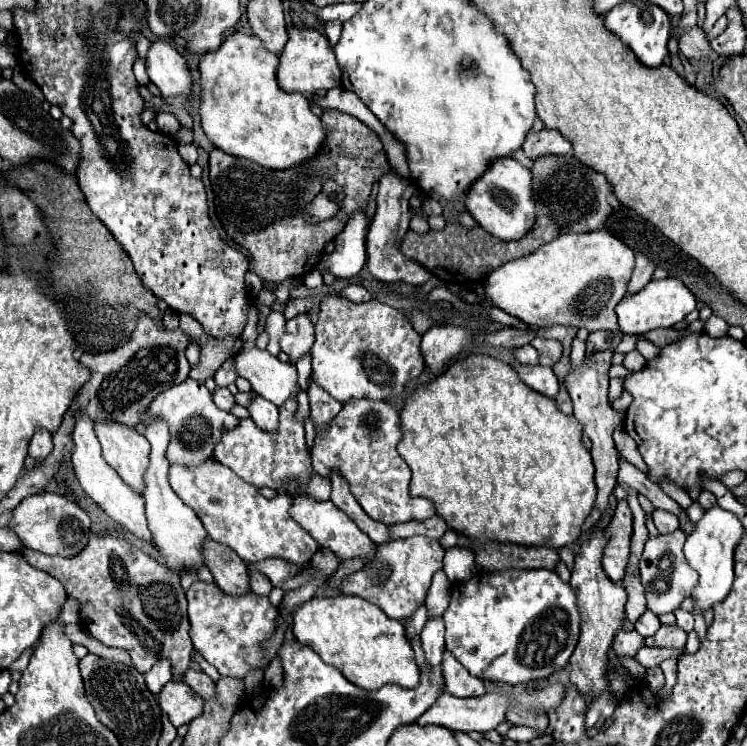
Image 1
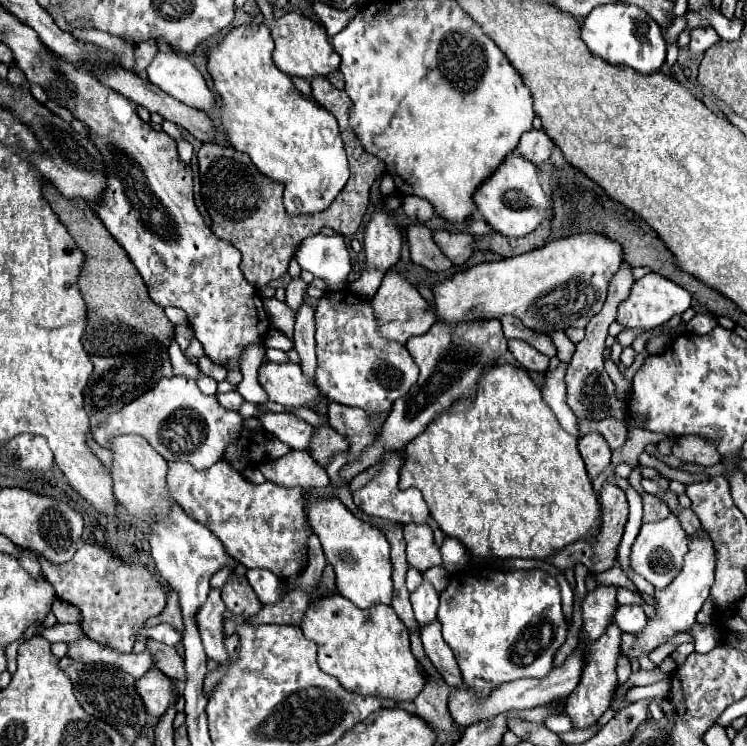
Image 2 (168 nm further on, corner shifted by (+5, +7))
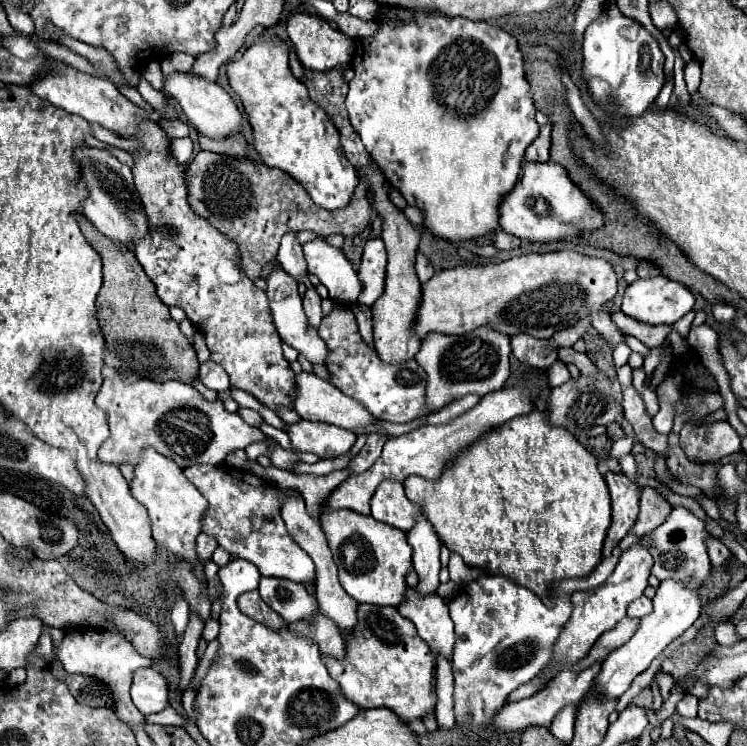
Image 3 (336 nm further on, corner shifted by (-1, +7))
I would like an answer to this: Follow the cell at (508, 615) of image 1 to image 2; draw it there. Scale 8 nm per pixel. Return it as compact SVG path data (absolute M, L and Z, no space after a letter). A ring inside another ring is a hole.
M471 570L461 572L451 578L447 590L439 594L441 606L437 620L443 626L443 638L453 650L463 680L469 688L489 694L495 686L503 682L513 682L519 678L543 678L553 670L555 652L565 644L567 638L567 620L561 610L561 594L557 580L541 570ZM475 678L485 680L487 684L477 684Z

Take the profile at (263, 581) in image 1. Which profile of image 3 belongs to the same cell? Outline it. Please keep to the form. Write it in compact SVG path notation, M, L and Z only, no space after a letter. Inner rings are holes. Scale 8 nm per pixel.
M261 578L259 594L285 622L309 622L317 614L315 598L301 584L283 578Z

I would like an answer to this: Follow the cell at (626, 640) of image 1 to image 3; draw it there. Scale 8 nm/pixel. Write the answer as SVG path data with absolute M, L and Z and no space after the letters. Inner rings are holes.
M662 673L655 676L663 701L669 698L670 691L675 684L675 680L670 674Z

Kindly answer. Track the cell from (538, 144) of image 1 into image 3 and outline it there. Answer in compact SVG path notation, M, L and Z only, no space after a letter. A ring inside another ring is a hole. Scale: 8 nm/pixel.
M547 122L545 126L541 126L541 132L535 138L535 142L527 148L525 160L527 162L549 162L549 148L551 148L551 124Z

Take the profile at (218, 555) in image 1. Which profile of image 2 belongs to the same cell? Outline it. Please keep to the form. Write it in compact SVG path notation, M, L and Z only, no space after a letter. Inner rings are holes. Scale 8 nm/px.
M235 572L229 574L225 586L221 588L221 596L223 596L225 606L233 614L241 614L241 616L251 618L261 610L261 602L259 602L259 598L255 598L247 578L239 576Z

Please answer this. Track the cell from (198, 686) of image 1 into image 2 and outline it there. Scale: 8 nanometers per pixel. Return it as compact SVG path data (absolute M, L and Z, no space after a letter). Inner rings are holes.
M147 640L147 648L157 662L157 668L169 676L169 678L183 678L185 682L185 670L183 670L183 656L177 654L175 648L159 644L155 640Z

